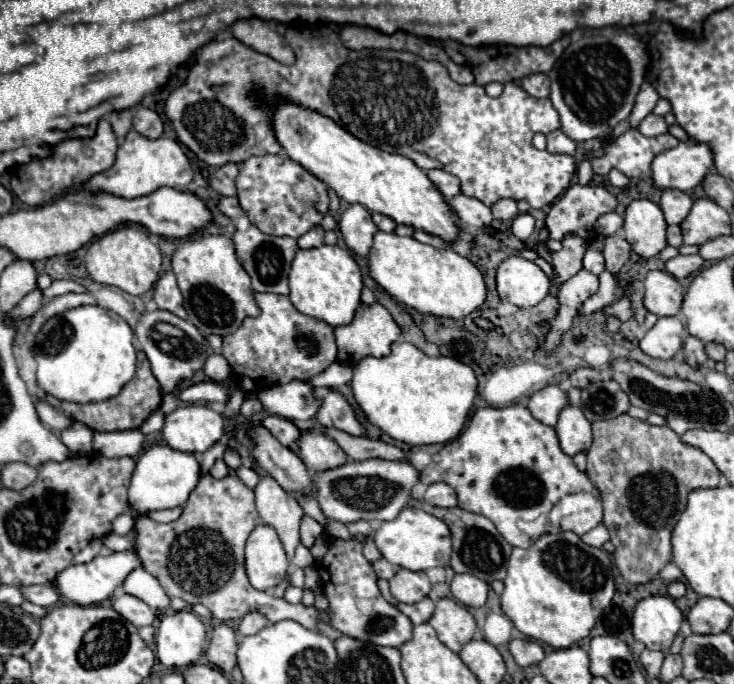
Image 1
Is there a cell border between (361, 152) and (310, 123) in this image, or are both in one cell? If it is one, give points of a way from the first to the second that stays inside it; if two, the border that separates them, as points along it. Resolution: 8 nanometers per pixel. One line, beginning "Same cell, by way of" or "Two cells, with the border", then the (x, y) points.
Same cell, by way of (334, 140)

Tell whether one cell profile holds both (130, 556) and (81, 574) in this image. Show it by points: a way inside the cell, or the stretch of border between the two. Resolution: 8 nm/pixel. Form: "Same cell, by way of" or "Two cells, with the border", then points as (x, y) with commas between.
Same cell, by way of (107, 583), (93, 583)

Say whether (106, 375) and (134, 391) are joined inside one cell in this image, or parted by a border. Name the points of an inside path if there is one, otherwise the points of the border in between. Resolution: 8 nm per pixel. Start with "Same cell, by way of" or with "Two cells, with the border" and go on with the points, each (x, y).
Two cells, with the border (61, 402), (91, 403), (106, 401), (106, 399), (116, 397), (122, 390), (122, 387), (129, 383), (134, 378), (134, 375), (136, 375), (138, 349)

